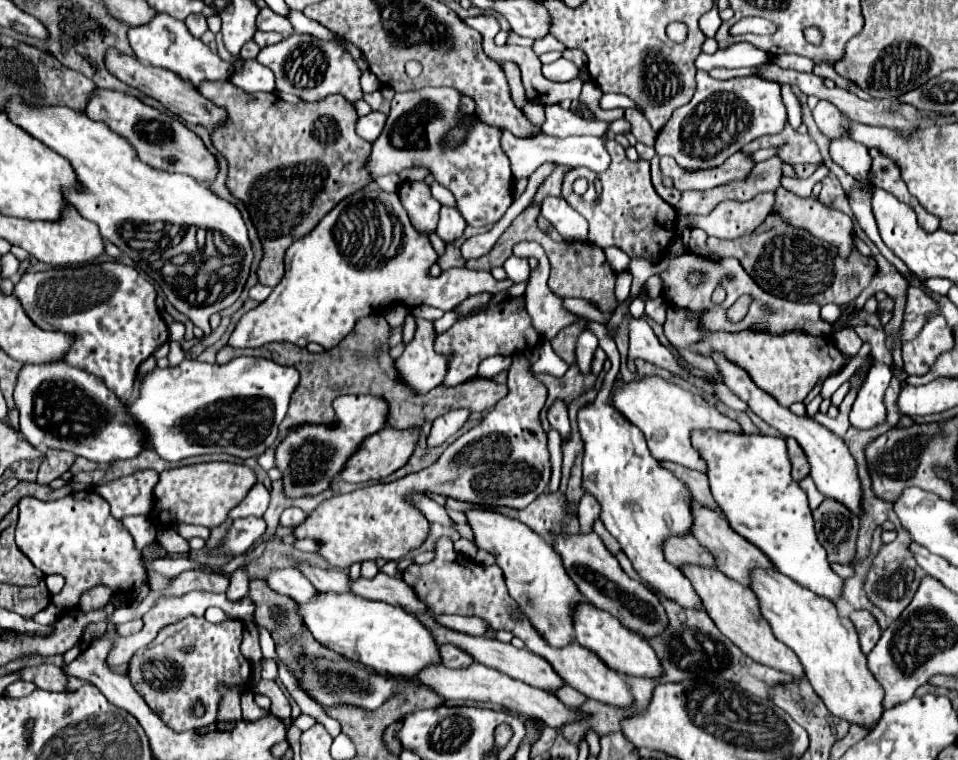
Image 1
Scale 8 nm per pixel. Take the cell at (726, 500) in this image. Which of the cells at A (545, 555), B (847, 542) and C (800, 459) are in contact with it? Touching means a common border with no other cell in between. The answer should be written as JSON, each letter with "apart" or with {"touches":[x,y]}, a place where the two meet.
{"A":"apart","B":{"touches":[818,538]},"C":{"touches":[790,461]}}

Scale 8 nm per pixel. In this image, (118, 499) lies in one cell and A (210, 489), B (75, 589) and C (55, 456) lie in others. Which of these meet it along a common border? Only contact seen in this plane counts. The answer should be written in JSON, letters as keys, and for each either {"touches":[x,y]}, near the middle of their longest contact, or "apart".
{"A":{"touches":[152,493]},"B":{"touches":[107,502]},"C":"apart"}

